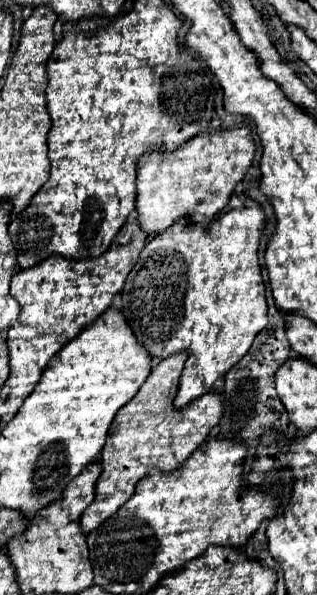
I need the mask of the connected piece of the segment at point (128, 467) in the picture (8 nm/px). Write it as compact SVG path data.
M185 352L161 360L137 392L137 396L129 404L125 404L125 408L121 408L121 412L115 416L113 428L109 430L109 440L105 442L105 448L101 452L103 472L97 482L95 500L81 516L81 528L85 534L105 522L113 512L117 512L119 506L123 506L133 496L137 482L147 474L147 470L179 468L187 460L187 456L199 448L211 428L217 426L217 420L221 420L221 416L225 414L223 396L213 390L193 400L189 408L181 408L181 412L173 408L177 380L183 366Z

